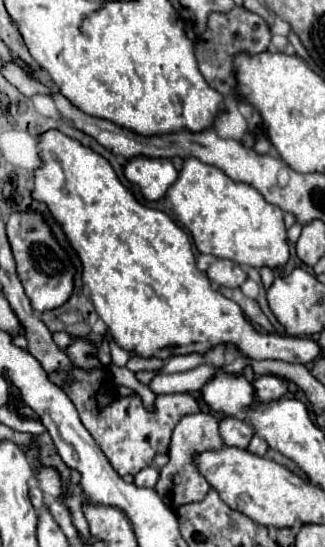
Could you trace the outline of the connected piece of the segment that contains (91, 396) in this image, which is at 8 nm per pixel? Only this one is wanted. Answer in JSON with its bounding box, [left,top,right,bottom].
[49,368,199,476]

